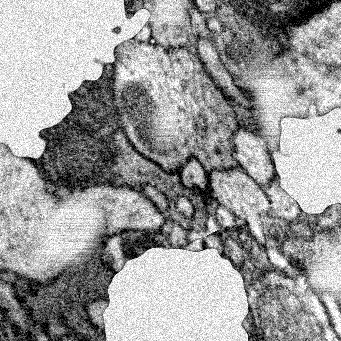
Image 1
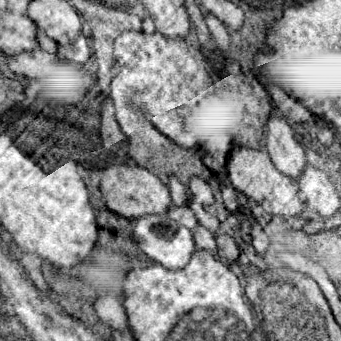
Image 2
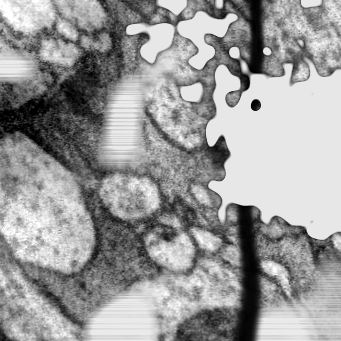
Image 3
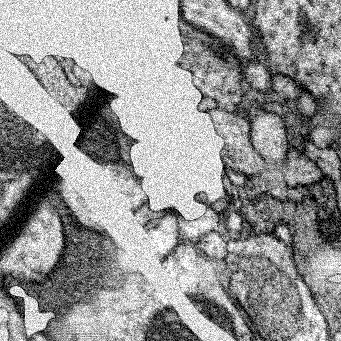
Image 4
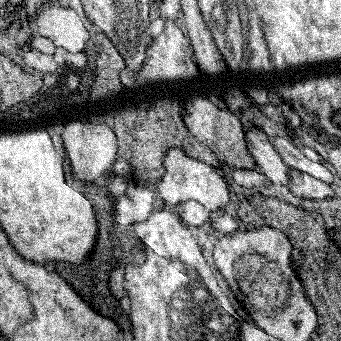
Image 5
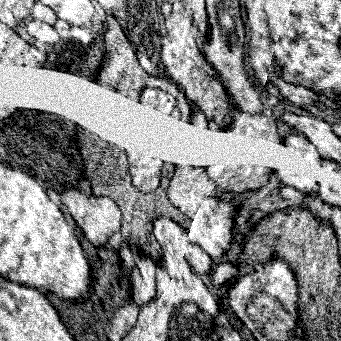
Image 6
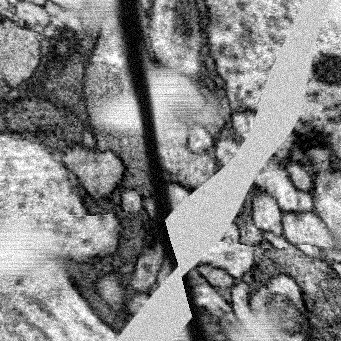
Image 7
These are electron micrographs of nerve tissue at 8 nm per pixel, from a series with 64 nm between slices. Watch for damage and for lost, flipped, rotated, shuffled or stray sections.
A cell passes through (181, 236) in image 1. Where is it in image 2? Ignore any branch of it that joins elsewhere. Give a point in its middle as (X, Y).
(183, 215)

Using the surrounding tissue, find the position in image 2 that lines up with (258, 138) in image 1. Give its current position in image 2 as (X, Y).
(288, 121)

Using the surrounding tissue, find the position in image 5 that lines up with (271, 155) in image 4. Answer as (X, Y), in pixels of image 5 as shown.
(267, 163)

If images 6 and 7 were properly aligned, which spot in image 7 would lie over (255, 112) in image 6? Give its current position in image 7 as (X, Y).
(199, 145)

